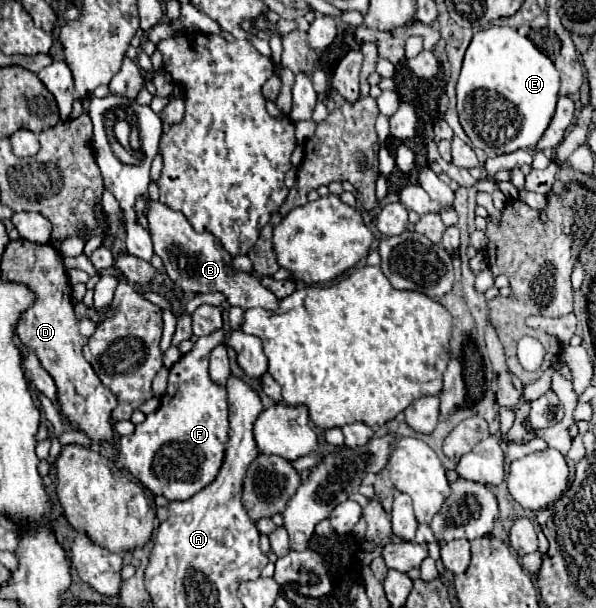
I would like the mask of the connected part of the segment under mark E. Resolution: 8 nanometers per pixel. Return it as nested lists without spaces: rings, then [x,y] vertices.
[[[488,27],[472,37],[464,55],[462,73],[458,77],[458,115],[460,123],[474,147],[480,147],[488,157],[514,153],[518,149],[534,149],[544,131],[548,129],[556,111],[560,77],[552,61],[540,53],[528,37],[518,35],[512,27]]]

